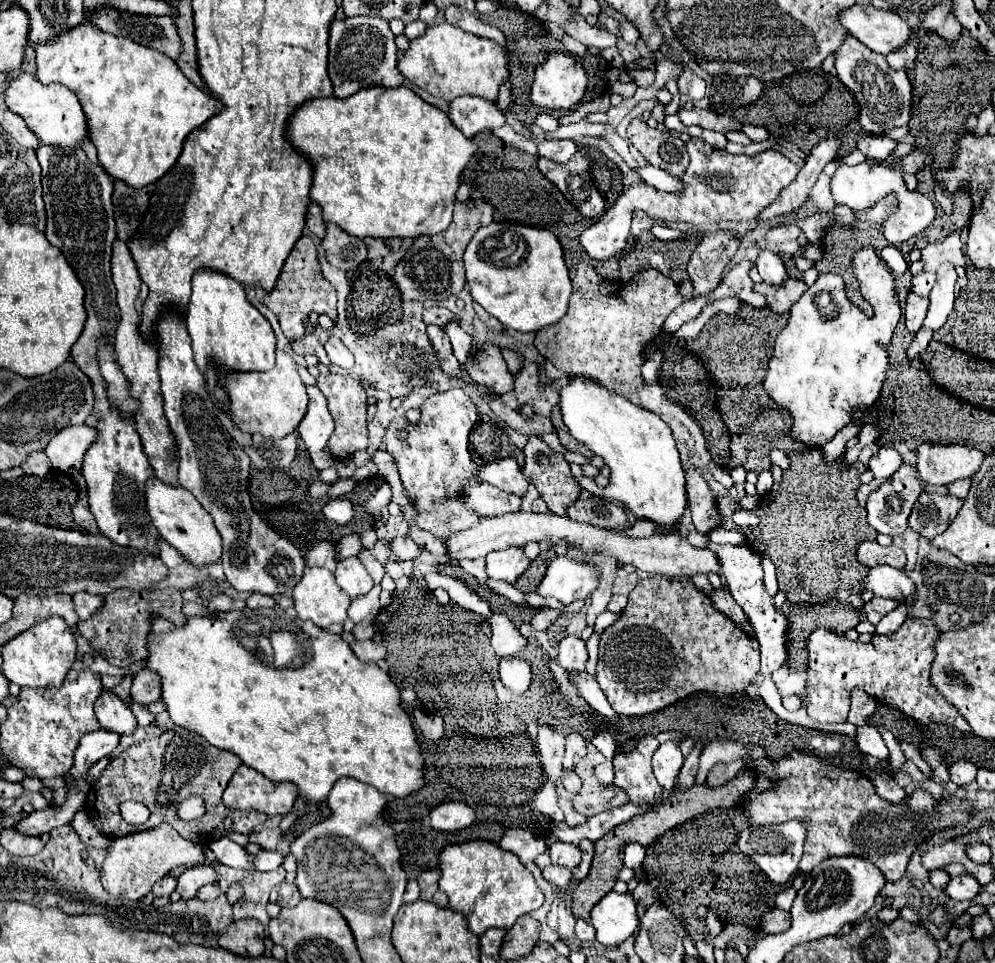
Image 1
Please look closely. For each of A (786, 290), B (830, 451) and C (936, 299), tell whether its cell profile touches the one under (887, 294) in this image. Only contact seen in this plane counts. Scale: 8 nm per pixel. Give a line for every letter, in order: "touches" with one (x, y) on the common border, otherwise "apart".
A: touches (797, 299)
B: touches (836, 434)
C: apart

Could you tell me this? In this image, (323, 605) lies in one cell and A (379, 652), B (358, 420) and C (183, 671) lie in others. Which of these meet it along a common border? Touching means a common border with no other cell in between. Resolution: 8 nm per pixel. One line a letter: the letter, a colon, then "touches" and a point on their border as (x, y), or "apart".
A: apart
B: apart
C: touches (312, 621)

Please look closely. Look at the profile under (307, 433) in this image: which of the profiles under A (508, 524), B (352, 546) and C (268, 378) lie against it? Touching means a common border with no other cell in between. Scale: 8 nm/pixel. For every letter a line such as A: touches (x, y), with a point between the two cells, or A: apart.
A: apart
B: apart
C: touches (306, 407)

